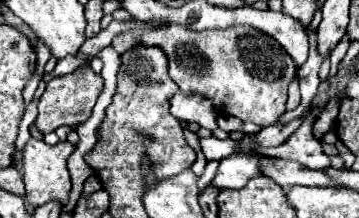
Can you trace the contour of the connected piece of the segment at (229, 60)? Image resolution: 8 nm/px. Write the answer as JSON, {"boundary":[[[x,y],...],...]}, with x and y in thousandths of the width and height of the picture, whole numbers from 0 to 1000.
{"boundary":[[[462,110],[429,138],[357,138],[312,183],[312,220],[329,248],[373,229],[373,211],[440,211],[468,266],[474,358],[507,413],[557,422],[591,459],[607,523],[657,532],[724,587],[780,560],[802,450],[802,385],[825,349],[825,294],[802,239],[763,174],[696,119],[546,147],[518,138],[518,119]]]}

